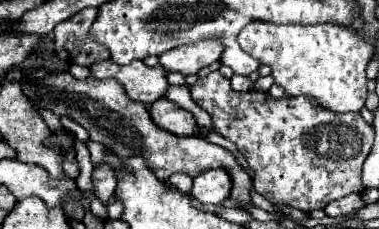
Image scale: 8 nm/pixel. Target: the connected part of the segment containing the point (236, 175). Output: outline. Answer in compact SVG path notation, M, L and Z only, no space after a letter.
M50 74L46 78L40 78L38 82L30 80L22 84L22 90L26 92L26 96L36 96L40 106L52 110L56 116L66 114L74 118L78 124L82 124L88 130L92 140L112 148L120 158L126 158L132 154L144 156L146 166L150 166L150 170L162 180L166 180L172 172L186 172L194 176L196 168L198 172L202 168L214 168L214 170L224 168L232 176L230 198L236 200L242 210L252 204L252 198L250 198L252 178L232 152L228 152L226 148L218 144L210 144L208 140L198 136L174 136L158 128L152 122L146 106L130 100L126 90L118 82L96 80L96 78L76 80L70 74Z

